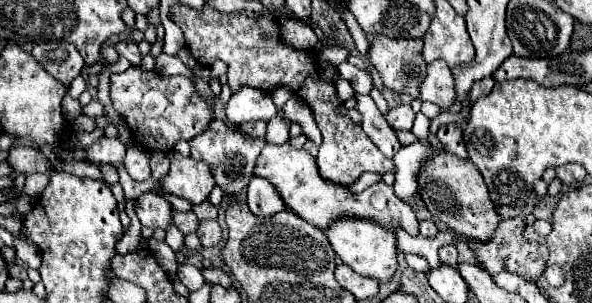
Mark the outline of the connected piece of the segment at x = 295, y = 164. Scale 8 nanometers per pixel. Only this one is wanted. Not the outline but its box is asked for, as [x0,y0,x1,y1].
[256,143,418,235]

